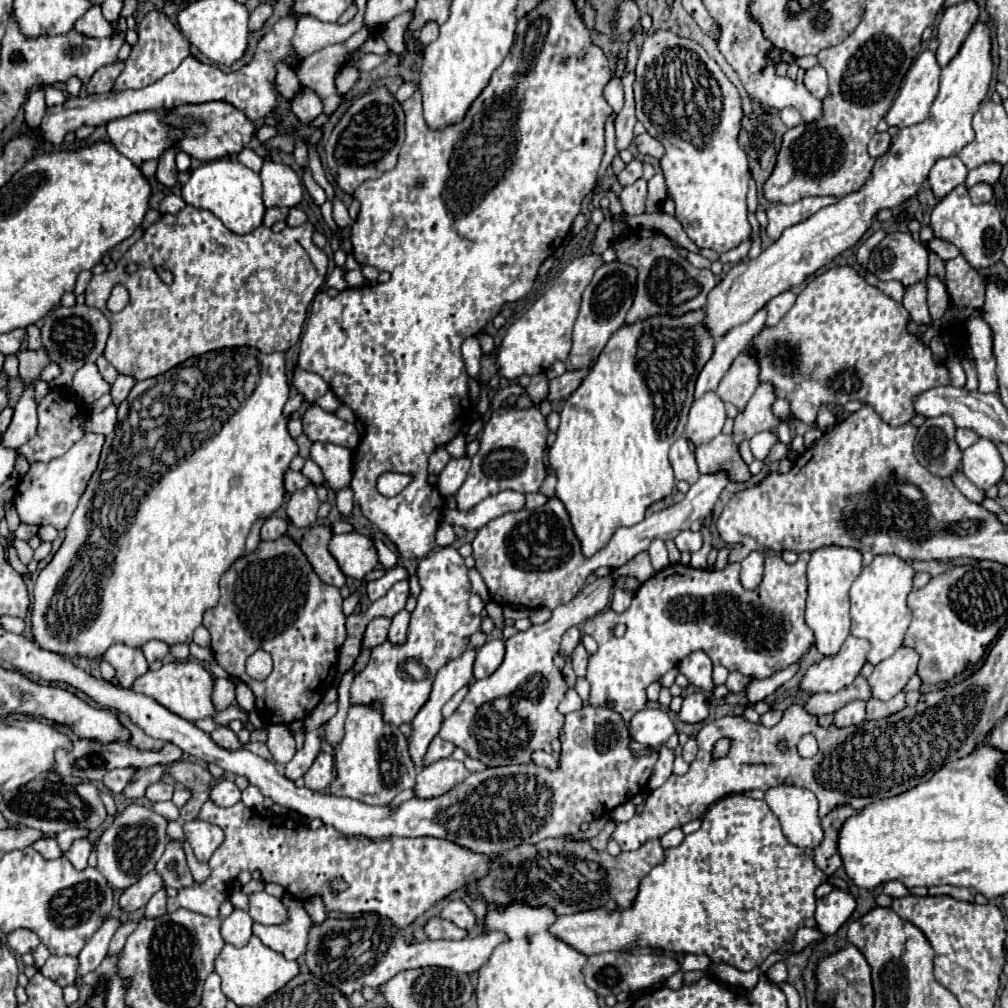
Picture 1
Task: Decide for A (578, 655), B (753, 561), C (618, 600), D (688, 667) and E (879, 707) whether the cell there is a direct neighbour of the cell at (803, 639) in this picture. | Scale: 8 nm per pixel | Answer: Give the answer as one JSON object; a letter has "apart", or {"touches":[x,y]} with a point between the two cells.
{"A":{"touches":[586,665]},"B":{"touches":[762,579]},"C":{"touches":[625,610]},"D":{"touches":[697,650]},"E":"apart"}

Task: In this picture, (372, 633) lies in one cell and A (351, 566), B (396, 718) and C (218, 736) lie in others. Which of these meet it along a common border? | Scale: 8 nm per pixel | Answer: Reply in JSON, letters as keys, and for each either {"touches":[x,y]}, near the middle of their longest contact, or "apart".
{"A":"apart","B":{"touches":[379,644]},"C":"apart"}

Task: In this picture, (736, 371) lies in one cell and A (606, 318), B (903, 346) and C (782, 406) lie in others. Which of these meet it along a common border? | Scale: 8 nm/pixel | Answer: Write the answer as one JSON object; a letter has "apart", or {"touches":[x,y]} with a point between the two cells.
{"A":"apart","B":{"touches":[758,362]},"C":"apart"}

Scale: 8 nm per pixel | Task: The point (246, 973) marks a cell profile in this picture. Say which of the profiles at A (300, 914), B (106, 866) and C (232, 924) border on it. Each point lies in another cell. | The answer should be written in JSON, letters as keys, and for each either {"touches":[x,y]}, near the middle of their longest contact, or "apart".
{"A":{"touches":[274,950]},"B":"apart","C":{"touches":[239,946]}}

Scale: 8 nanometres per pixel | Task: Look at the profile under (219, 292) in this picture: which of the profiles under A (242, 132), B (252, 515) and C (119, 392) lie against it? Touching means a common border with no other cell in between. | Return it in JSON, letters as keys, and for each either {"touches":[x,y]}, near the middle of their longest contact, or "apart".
{"A":"apart","B":{"touches":[207,352]},"C":{"touches":[129,374]}}

